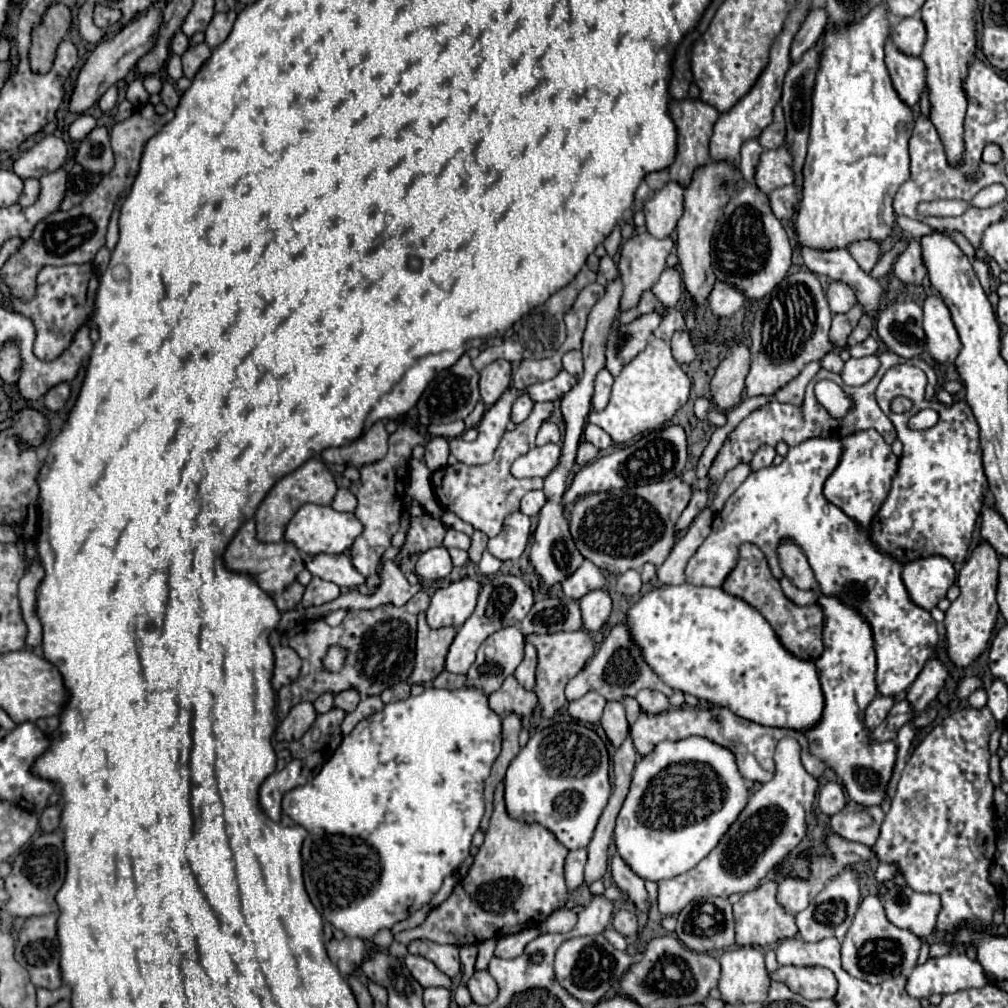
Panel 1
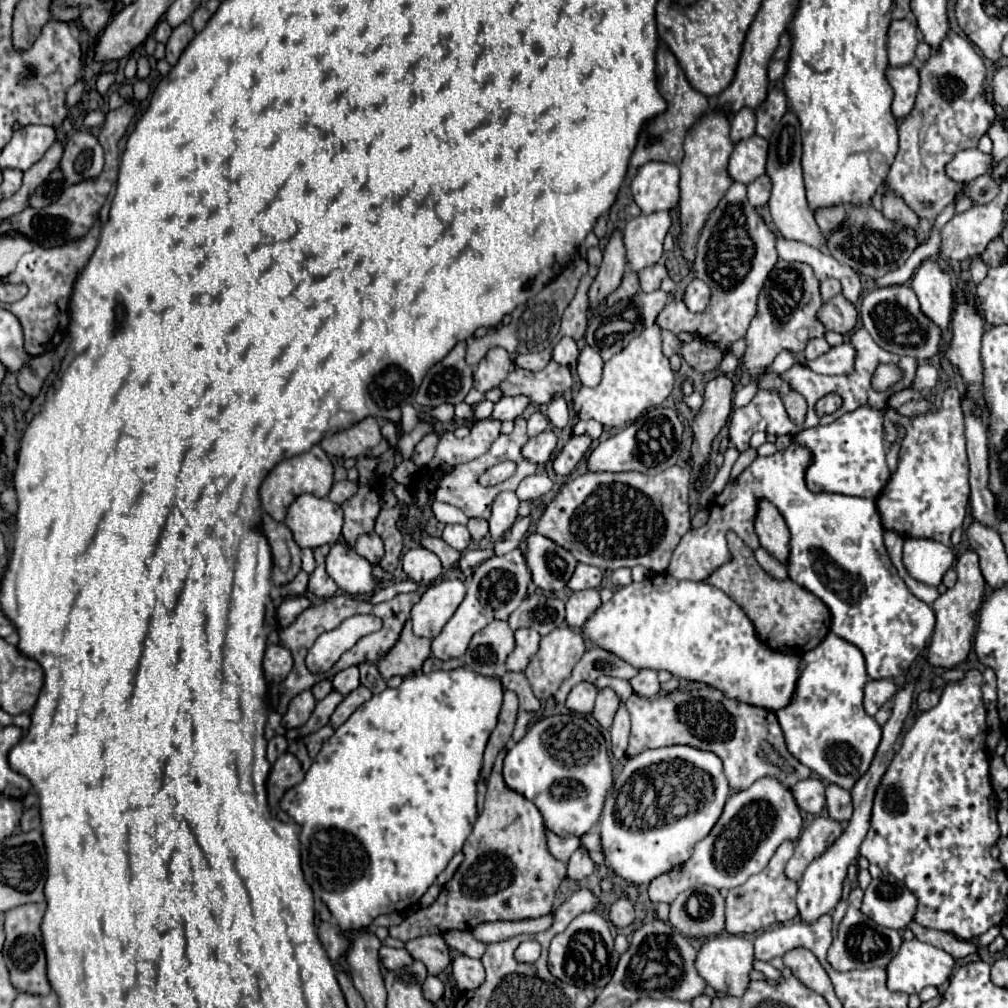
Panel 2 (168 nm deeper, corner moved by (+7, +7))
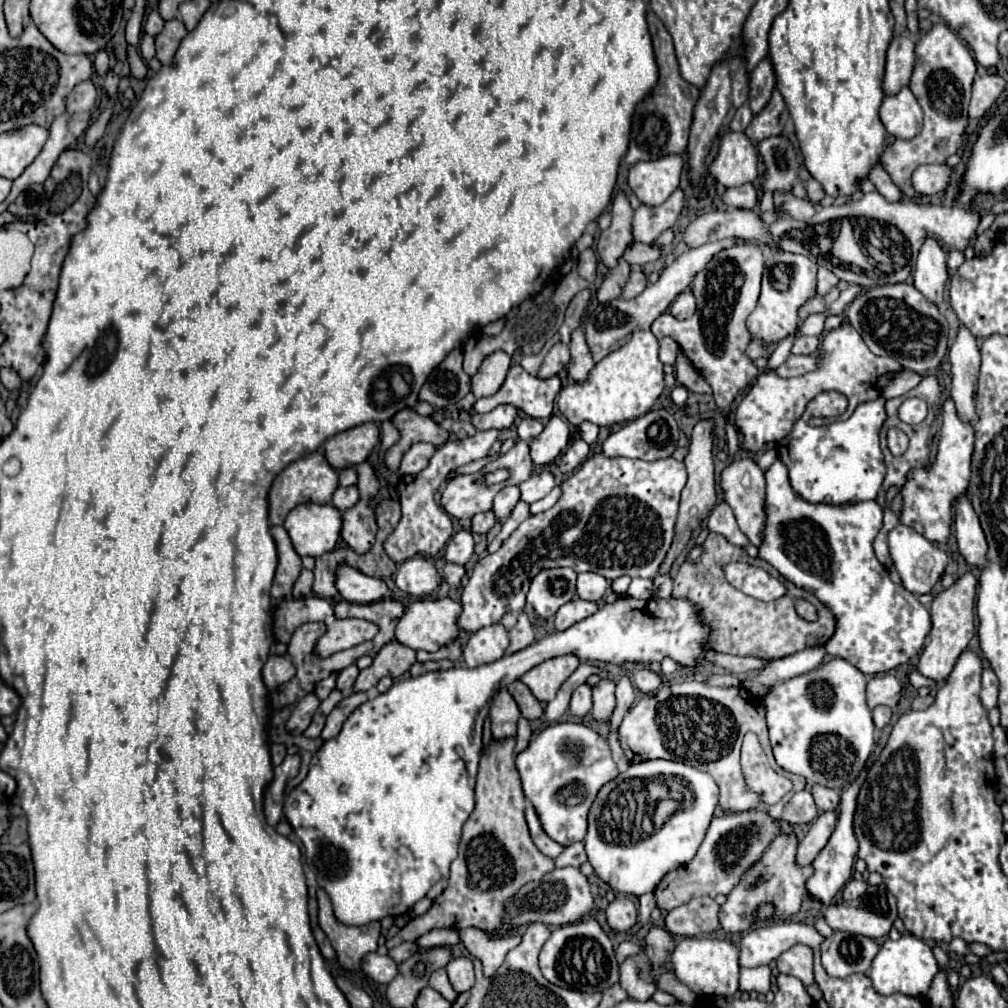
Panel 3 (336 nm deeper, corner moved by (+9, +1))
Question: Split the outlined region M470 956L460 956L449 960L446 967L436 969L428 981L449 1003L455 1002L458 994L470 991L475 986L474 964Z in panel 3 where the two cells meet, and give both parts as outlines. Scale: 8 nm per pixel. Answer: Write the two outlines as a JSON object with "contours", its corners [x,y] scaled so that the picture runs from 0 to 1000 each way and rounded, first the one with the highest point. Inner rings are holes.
{"contours":[[[[466,948],[448,950],[441,959],[449,982],[454,986],[466,983],[471,978],[472,968],[468,952]]],[[[441,959],[433,961],[425,973],[425,978],[428,978],[434,983],[440,991],[443,991],[445,995],[451,994],[454,990],[454,985],[449,982],[449,978],[444,971],[443,962]]]]}

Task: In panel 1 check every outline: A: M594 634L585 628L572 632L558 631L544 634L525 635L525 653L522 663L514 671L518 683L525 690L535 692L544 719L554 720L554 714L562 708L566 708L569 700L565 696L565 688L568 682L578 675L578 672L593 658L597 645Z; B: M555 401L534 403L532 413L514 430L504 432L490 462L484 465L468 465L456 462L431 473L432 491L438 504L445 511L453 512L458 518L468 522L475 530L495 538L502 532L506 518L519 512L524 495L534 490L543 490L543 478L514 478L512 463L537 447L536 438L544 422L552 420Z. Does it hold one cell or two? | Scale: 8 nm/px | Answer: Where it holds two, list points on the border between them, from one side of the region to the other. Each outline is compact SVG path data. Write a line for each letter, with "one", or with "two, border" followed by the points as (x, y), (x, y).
A: two, border (525, 643), (528, 642), (536, 650), (533, 690)
B: one

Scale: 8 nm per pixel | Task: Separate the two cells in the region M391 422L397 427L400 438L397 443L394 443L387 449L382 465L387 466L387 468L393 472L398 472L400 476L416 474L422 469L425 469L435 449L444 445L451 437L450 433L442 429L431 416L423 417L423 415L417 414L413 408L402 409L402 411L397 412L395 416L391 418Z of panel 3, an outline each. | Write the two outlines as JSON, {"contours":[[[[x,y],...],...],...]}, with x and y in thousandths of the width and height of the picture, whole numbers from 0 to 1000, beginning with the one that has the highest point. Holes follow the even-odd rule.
{"contours":[[[[399,406],[388,415],[390,422],[394,424],[397,435],[391,439],[384,448],[382,448],[381,458],[379,461],[384,462],[386,466],[395,468],[402,448],[409,441],[416,438],[424,438],[432,442],[432,444],[440,441],[447,434],[446,430],[438,426],[428,413],[420,414],[413,408],[408,406]]],[[[416,438],[413,439],[413,441],[409,441],[407,445],[402,448],[402,452],[400,452],[398,456],[395,470],[397,472],[413,470],[419,465],[422,465],[432,445],[432,442],[424,438]]]]}

